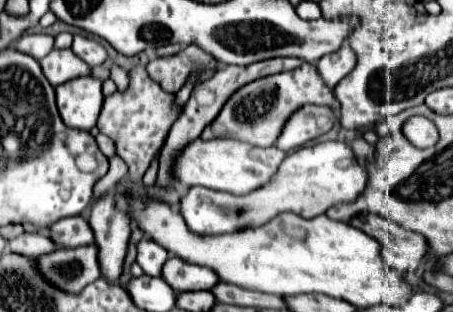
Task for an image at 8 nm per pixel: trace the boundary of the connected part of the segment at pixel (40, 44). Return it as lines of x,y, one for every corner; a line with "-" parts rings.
24,34
16,44
18,52
30,54
36,60
44,58
52,48
54,48
54,36
48,34

